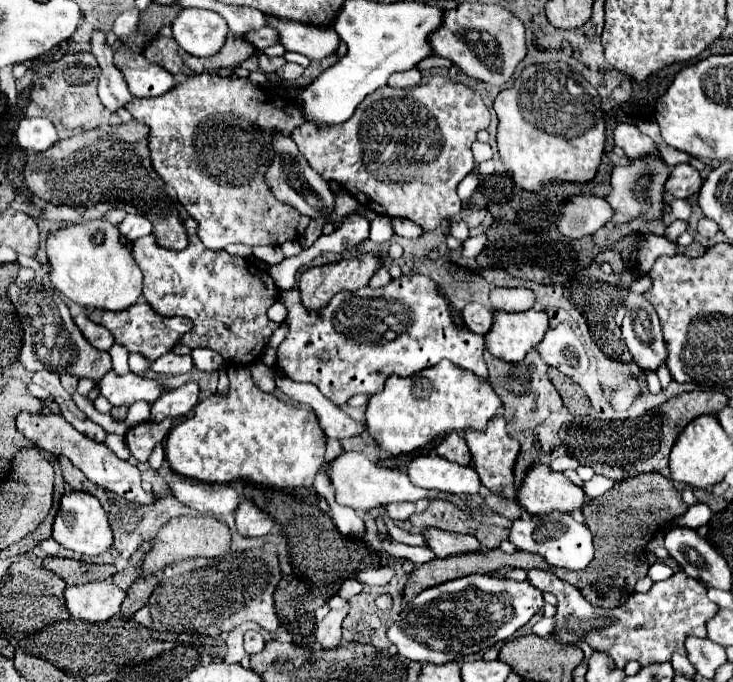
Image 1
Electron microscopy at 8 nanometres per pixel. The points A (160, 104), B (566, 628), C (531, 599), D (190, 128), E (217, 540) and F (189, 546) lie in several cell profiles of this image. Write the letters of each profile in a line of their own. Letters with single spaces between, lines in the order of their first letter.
A D
B
C
E F

